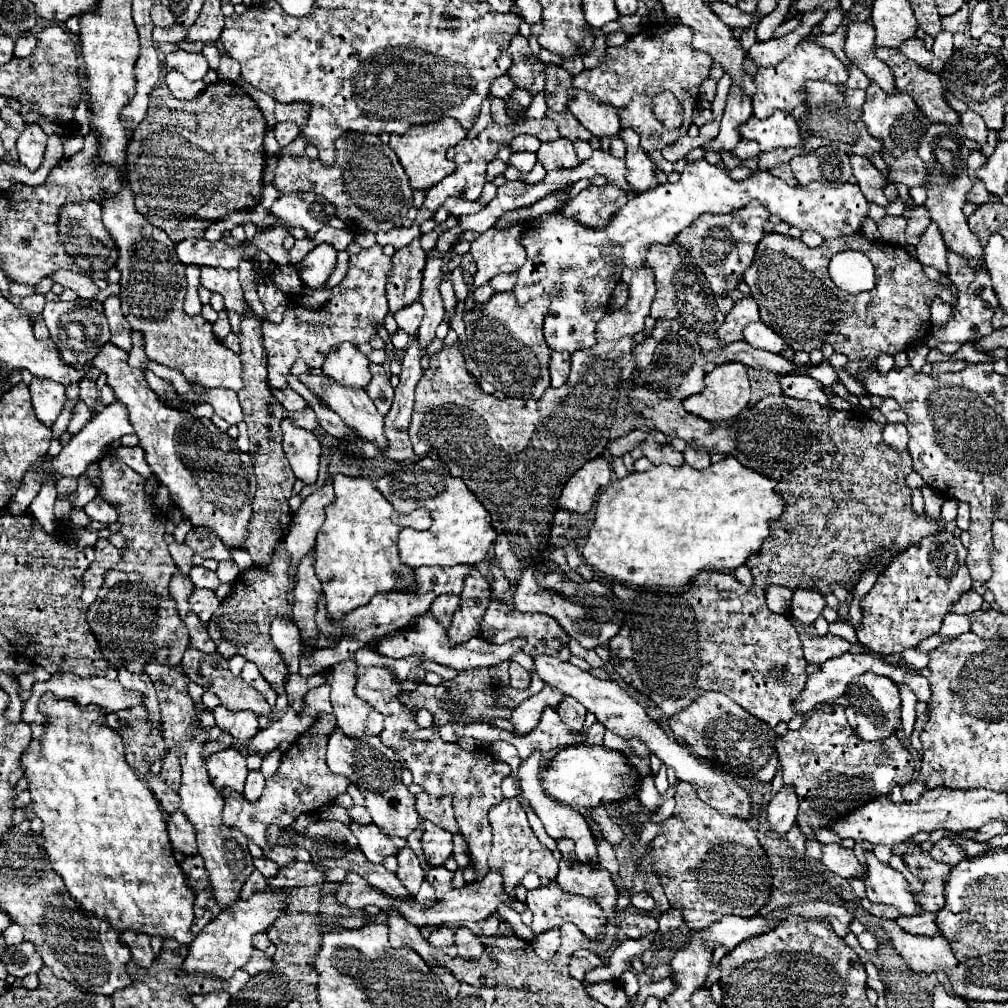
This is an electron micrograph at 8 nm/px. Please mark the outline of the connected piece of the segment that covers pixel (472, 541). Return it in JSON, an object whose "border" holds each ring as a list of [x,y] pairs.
{"border":[[[419,459],[399,471],[383,475],[375,481],[375,485],[397,511],[425,507],[431,513],[431,529],[403,529],[399,533],[399,557],[405,565],[413,569],[423,565],[475,565],[489,553],[489,547],[497,537],[489,511],[481,505],[481,501],[477,501],[477,497],[473,497],[473,493],[469,493],[469,489],[465,489],[463,481],[457,481],[433,459]]]}

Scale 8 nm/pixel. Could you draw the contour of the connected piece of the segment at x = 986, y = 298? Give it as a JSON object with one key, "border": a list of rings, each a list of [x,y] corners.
{"border":[[[955,251],[947,253],[947,263],[949,263],[949,279],[957,285],[959,289],[959,297],[955,303],[955,315],[949,319],[949,325],[945,325],[945,329],[931,329],[931,339],[935,339],[933,343],[927,343],[929,349],[935,349],[937,343],[945,343],[945,341],[953,341],[953,343],[969,343],[975,339],[981,339],[989,333],[993,333],[993,325],[991,325],[991,317],[995,313],[995,307],[999,307],[997,295],[991,289],[991,277],[985,265],[977,267],[969,267],[969,263],[965,261],[965,257],[957,255]]]}

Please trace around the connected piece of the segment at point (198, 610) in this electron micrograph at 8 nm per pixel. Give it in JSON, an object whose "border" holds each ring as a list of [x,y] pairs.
{"border":[[[195,587],[193,593],[191,593],[191,597],[189,597],[191,611],[195,615],[199,615],[199,619],[203,623],[207,623],[211,619],[211,615],[217,611],[219,603],[221,601],[215,597],[215,593],[211,589],[199,589],[199,587]]]}

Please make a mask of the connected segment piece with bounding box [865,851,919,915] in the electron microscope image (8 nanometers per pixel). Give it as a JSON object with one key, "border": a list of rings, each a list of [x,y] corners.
{"border":[[[873,851],[865,853],[865,857],[867,857],[867,877],[865,877],[867,899],[873,903],[897,907],[901,915],[915,915],[919,909],[907,879],[889,865],[881,863]]]}

